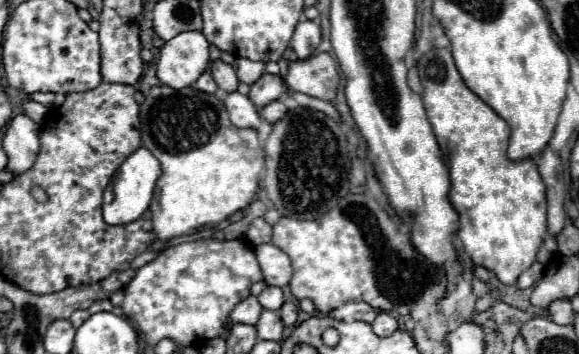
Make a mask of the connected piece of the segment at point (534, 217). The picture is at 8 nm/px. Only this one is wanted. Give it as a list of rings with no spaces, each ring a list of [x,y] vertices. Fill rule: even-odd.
[[[448,48],[428,50],[418,60],[418,72],[424,86],[422,100],[428,120],[442,152],[450,158],[450,202],[460,214],[458,238],[462,240],[464,250],[472,258],[474,266],[484,266],[486,270],[494,272],[502,284],[516,284],[518,276],[536,262],[536,254],[546,234],[546,186],[540,178],[538,166],[532,158],[514,162],[506,156],[510,138],[508,124],[472,90],[468,90],[468,86],[464,86],[464,80],[460,78]]]

